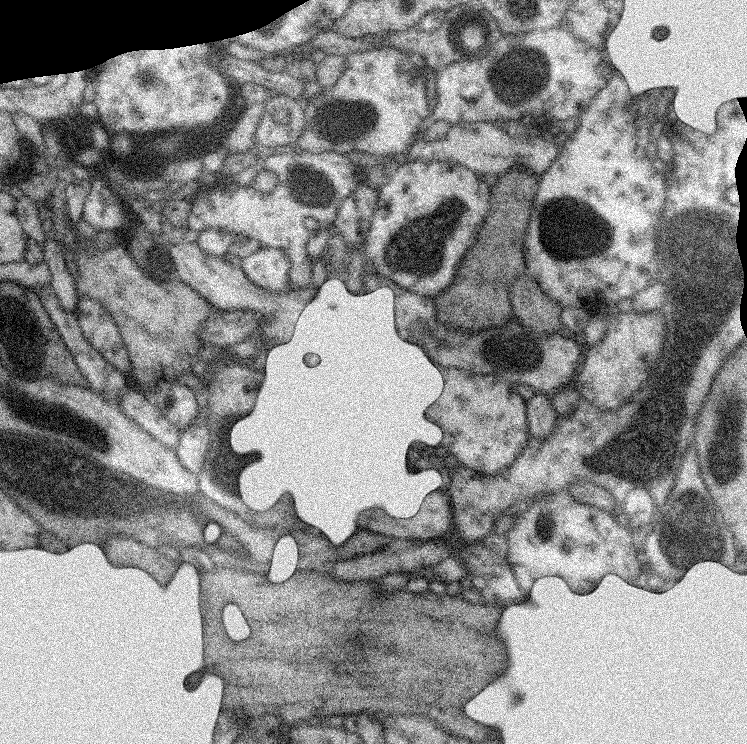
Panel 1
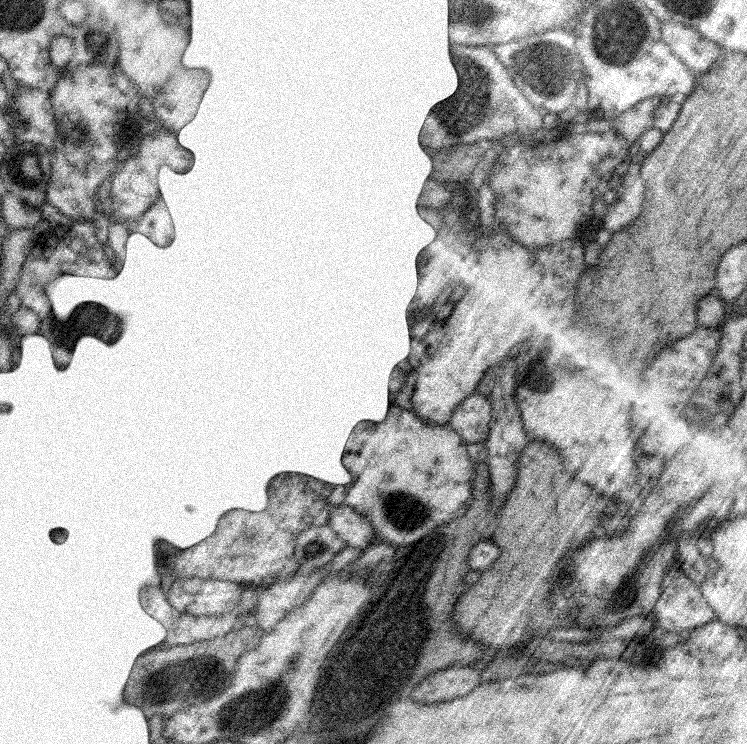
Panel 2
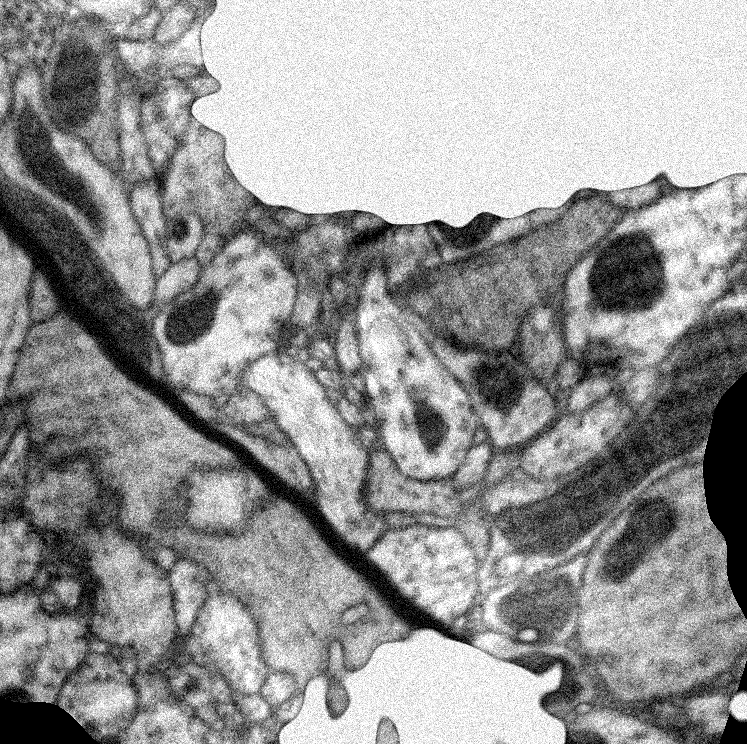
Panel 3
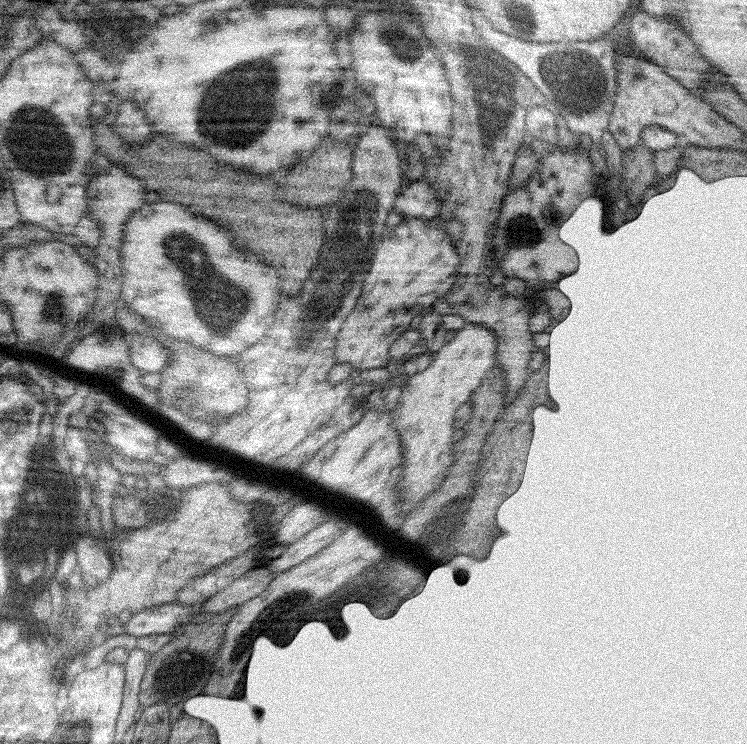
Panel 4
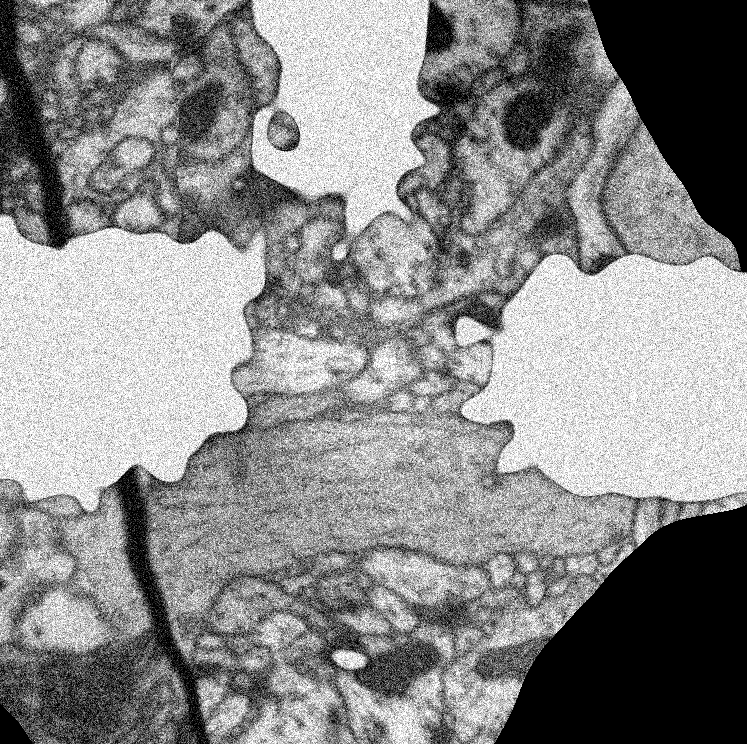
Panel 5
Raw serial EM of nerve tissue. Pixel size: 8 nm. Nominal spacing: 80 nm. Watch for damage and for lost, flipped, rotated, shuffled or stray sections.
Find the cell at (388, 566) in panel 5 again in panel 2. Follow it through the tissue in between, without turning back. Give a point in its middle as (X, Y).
(671, 380)

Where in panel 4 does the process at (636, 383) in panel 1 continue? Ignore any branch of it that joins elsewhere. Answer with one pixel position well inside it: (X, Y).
(395, 60)

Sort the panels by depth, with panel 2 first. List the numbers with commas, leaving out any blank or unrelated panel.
2, 3, 1, 4, 5

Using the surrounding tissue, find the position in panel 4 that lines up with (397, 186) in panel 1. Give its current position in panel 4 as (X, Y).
(139, 296)

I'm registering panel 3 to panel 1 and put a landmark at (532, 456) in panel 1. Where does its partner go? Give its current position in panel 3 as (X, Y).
(447, 484)

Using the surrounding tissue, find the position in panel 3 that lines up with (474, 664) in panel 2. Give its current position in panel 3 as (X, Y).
(59, 325)

